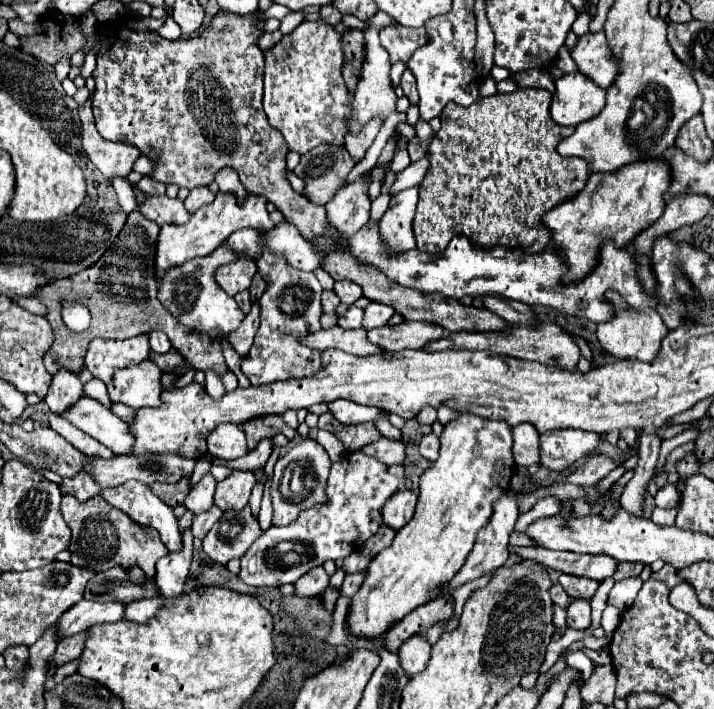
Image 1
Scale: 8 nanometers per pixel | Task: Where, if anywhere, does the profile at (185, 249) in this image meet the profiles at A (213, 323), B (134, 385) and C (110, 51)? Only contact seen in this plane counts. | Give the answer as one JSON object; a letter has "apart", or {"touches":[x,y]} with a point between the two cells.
{"A":{"touches":[191,259]},"B":"apart","C":{"touches":[258,194]}}

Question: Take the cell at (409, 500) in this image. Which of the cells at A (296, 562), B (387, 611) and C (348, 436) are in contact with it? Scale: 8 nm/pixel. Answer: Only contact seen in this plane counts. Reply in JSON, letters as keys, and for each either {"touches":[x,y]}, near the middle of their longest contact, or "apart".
{"A":{"touches":[385,502]},"B":{"touches":[412,515]},"C":"apart"}

